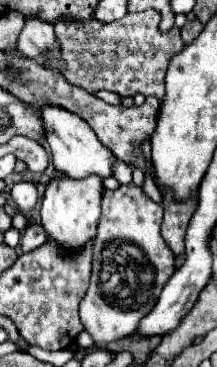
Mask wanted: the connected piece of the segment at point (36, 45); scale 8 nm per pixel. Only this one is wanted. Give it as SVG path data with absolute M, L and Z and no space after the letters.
M28 16L16 46L18 52L28 58L42 58L42 54L48 52L52 58L52 68L60 68L60 46L50 22L44 22L38 16Z

